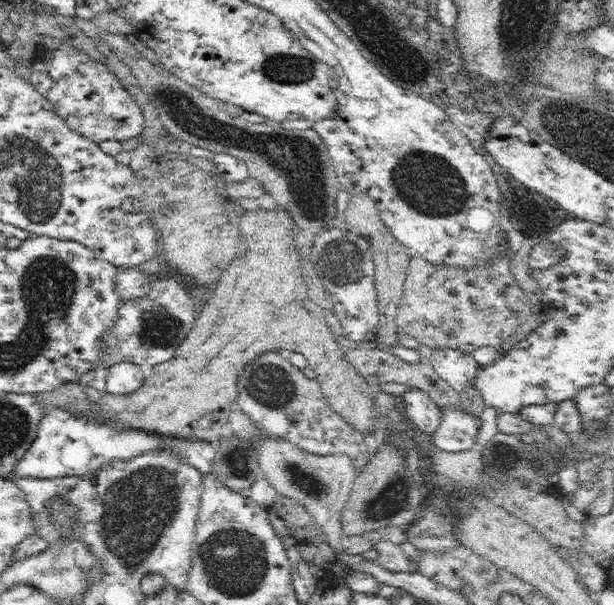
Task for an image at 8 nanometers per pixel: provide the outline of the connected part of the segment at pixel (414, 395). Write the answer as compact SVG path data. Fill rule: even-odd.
M411 387L399 398L406 406L404 414L411 418L417 428L429 435L435 433L439 428L442 412L426 392Z

